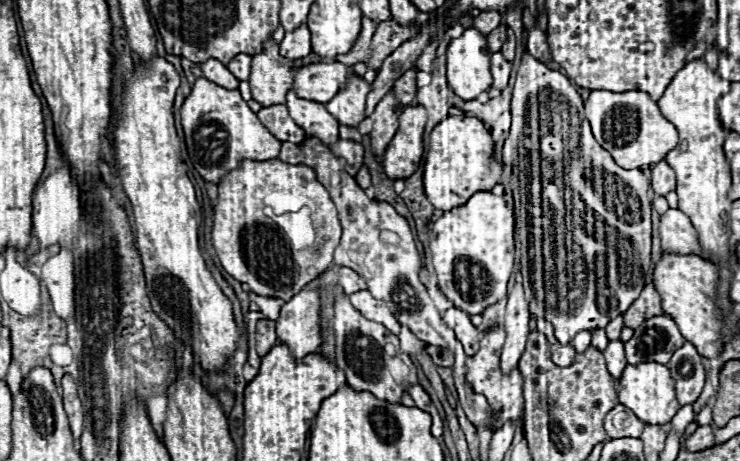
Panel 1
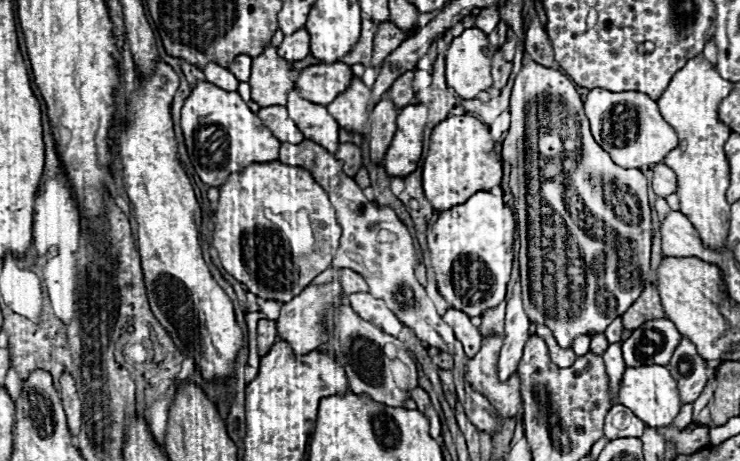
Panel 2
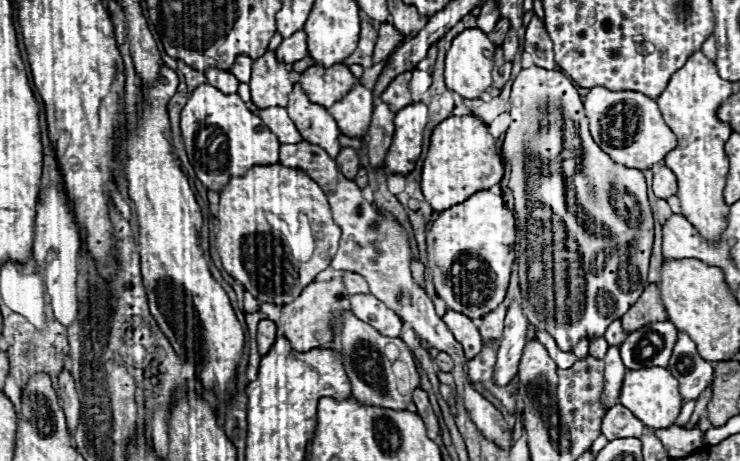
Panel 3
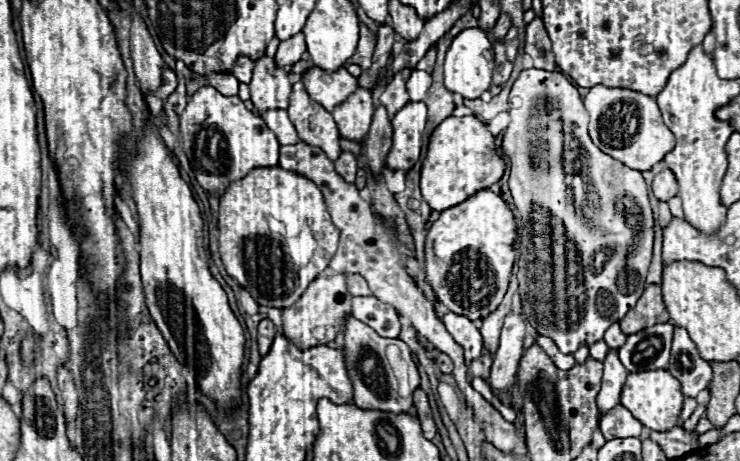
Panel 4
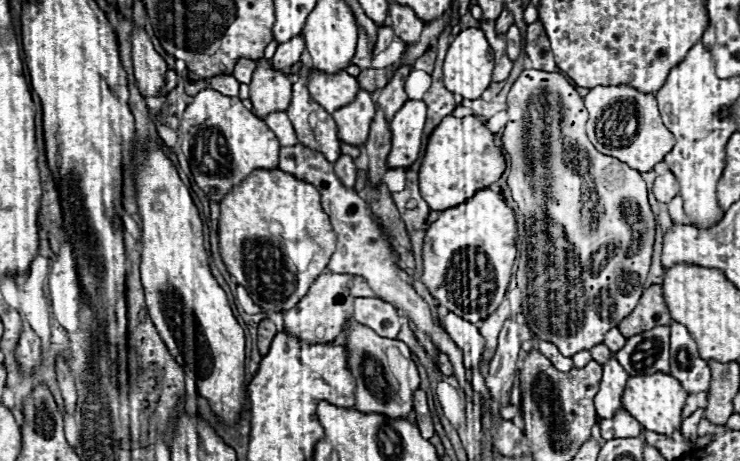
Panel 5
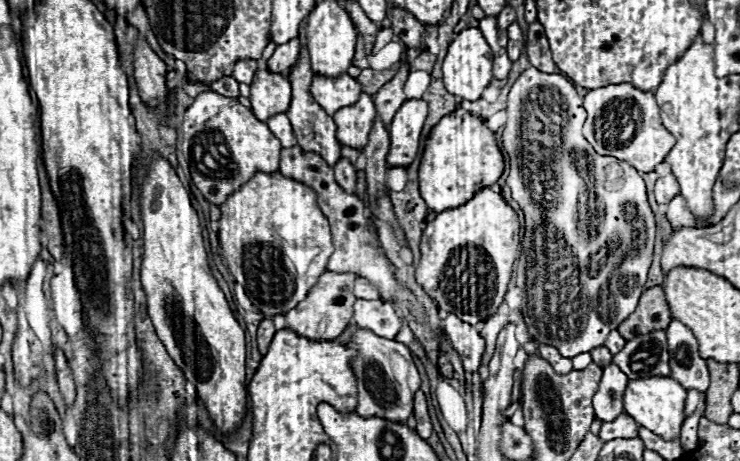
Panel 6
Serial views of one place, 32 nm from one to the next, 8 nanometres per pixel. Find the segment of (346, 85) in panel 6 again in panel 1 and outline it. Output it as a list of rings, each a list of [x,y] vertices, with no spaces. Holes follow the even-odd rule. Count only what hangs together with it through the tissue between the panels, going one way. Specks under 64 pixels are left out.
[[[320,62],[320,64],[298,68],[292,90],[300,98],[328,104],[346,86],[350,70],[352,68],[340,62],[328,62],[328,64]]]

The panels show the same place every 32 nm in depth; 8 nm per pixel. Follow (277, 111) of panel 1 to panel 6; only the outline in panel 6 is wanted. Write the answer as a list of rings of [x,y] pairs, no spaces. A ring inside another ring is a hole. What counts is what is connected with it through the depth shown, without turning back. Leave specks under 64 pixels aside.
[[[276,114],[270,120],[266,120],[266,124],[268,124],[270,132],[282,142],[284,148],[296,146],[296,138],[294,138],[294,132],[292,132],[292,126],[290,126],[286,114]]]

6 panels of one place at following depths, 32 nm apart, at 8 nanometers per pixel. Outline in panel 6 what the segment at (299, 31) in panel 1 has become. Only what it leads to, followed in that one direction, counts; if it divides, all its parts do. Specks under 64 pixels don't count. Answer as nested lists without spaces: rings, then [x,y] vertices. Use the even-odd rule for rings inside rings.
[[[298,38],[290,40],[288,44],[278,46],[274,50],[274,54],[268,58],[268,70],[270,72],[278,72],[278,74],[286,74],[294,66],[294,62],[298,58],[298,52],[300,52]]]

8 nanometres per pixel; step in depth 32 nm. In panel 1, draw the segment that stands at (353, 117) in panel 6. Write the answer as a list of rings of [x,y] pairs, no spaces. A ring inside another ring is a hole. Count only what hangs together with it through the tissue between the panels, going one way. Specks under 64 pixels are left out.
[[[354,72],[348,76],[346,88],[340,90],[328,104],[328,112],[344,126],[358,128],[360,122],[366,118],[364,108],[366,108],[366,98],[368,98],[370,86],[364,82],[364,78],[356,76]]]

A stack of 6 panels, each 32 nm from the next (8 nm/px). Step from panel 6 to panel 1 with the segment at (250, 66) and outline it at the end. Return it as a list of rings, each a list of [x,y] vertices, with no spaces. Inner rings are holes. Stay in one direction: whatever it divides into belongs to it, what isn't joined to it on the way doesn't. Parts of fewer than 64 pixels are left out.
[[[238,54],[230,60],[228,64],[228,70],[238,78],[238,80],[248,80],[250,76],[250,56],[248,54]]]

